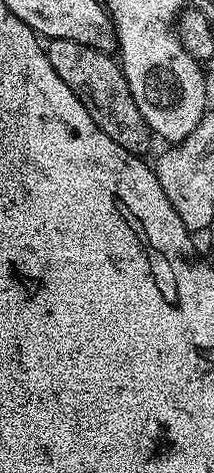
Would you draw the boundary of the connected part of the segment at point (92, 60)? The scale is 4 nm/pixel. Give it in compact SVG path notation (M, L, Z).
M49 39L46 50L50 65L54 65L54 73L58 73L58 77L62 77L66 85L70 85L74 97L82 101L94 125L98 125L98 129L106 133L106 137L118 141L122 149L141 157L147 156L148 146L154 143L154 136L146 125L142 113L138 113L138 105L134 105L130 85L119 62L109 52L99 51L90 45L82 45L78 41Z

